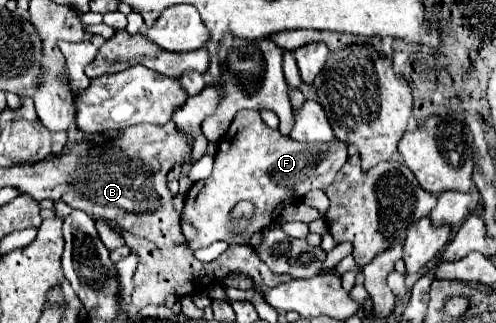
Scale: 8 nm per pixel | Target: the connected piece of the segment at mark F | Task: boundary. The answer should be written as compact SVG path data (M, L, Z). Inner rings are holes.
M238 111L228 133L218 141L214 173L204 181L194 183L186 195L184 217L198 227L198 237L188 247L196 251L216 241L226 241L228 245L248 245L254 233L266 229L278 219L282 207L294 203L294 199L302 201L302 197L312 189L326 191L346 159L348 151L340 141L324 145L298 143L280 135L280 131L270 129L260 119L258 111ZM238 201L252 201L256 205L256 215L252 223L244 227L244 235L240 235L240 239L232 237L228 219L230 209Z

